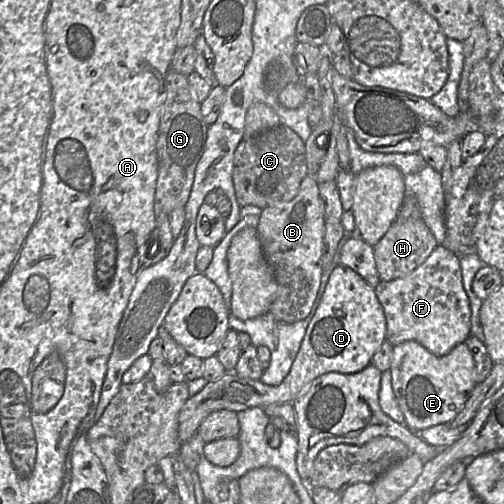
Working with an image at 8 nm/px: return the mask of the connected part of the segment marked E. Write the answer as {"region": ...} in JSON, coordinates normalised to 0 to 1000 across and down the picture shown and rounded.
{"region":[[[804,677],[780,688],[774,738],[778,770],[804,827],[802,843],[825,859],[901,833],[946,766],[942,718],[923,679],[887,704],[865,706],[827,677]]]}

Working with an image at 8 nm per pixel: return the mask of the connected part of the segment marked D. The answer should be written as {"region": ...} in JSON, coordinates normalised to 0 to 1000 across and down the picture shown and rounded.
{"region":[[[669,526],[645,569],[625,625],[617,633],[575,738],[552,766],[450,738],[429,756],[411,758],[391,782],[377,786],[353,823],[353,867],[365,879],[393,855],[401,835],[433,813],[484,815],[538,802],[581,800],[631,748],[655,738],[708,740],[736,722],[742,702],[766,677],[766,631],[740,573],[712,544]]]}

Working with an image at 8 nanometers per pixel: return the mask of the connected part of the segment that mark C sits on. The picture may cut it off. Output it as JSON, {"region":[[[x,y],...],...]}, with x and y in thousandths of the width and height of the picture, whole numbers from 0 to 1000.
{"region":[[[562,246],[502,272],[484,270],[464,304],[460,353],[478,411],[498,407],[522,415],[573,401],[589,387],[609,347],[603,282]]]}

